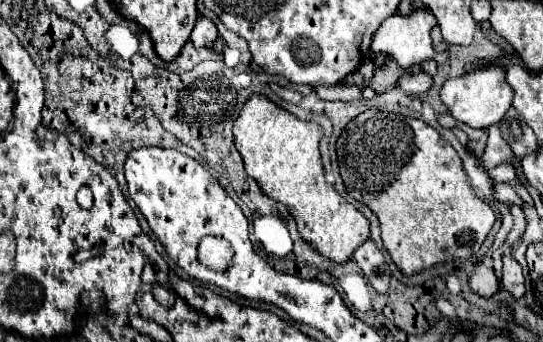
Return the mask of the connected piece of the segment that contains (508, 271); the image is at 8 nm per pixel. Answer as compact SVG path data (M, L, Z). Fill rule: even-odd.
M511 253L503 255L503 279L501 279L503 289L507 289L515 299L521 299L525 295L525 277L523 269L517 263L517 259Z

